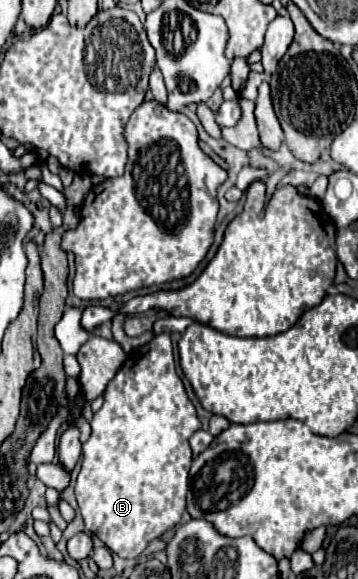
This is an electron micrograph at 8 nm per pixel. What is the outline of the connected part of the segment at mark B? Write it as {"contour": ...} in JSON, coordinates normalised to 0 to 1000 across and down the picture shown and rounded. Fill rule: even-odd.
{"contour":[[[466,573],[439,577],[416,594],[372,604],[299,663],[288,684],[293,694],[254,725],[254,753],[232,767],[232,805],[209,836],[209,857],[237,915],[265,922],[338,964],[383,964],[422,933],[483,915],[517,884],[522,826],[539,794],[528,756],[561,739],[561,729],[494,649],[483,594]]]}

